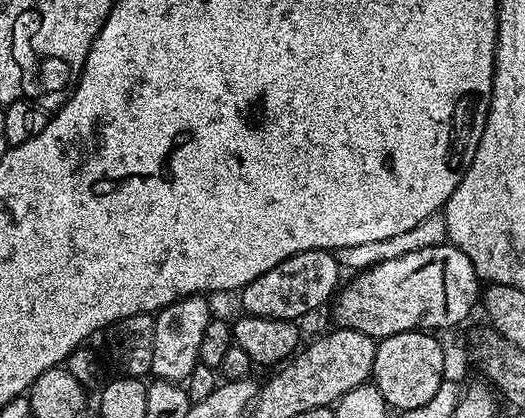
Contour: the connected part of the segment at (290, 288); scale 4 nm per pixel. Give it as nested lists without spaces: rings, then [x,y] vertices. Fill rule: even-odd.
[[[304,251],[287,257],[275,269],[267,269],[263,277],[255,277],[239,292],[241,311],[246,315],[264,319],[300,320],[300,315],[321,307],[334,298],[342,282],[343,268],[337,264],[337,256],[331,251]]]

